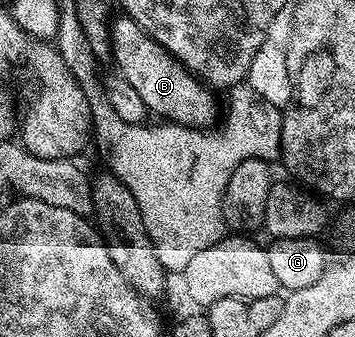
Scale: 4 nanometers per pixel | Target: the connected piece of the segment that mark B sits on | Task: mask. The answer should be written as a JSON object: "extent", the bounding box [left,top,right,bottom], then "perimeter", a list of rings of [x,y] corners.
{"extent":[110,16,220,126],"perimeter":[[[119,16],[111,21],[110,49],[112,62],[118,65],[117,73],[125,82],[132,84],[132,88],[136,88],[140,100],[144,100],[151,115],[159,114],[159,119],[187,126],[210,124],[206,122],[219,117],[220,106],[218,110],[217,104],[214,103],[215,91],[202,79],[191,74],[155,38],[148,36],[148,32],[144,32],[144,28],[136,24],[136,20]]]}

